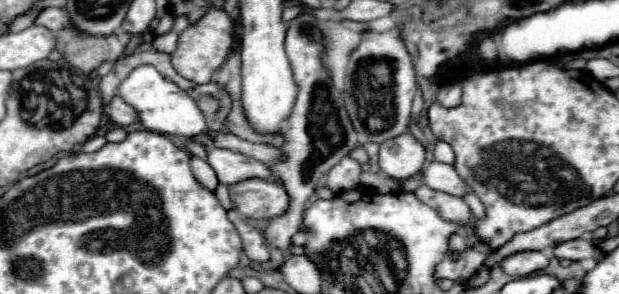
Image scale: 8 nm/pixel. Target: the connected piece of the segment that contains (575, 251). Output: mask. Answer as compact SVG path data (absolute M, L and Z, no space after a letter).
M577 238L571 242L561 242L559 246L553 248L553 256L559 260L563 260L563 258L569 258L569 260L595 258L595 260L601 260L603 258L603 254L589 240L583 240L583 238Z

